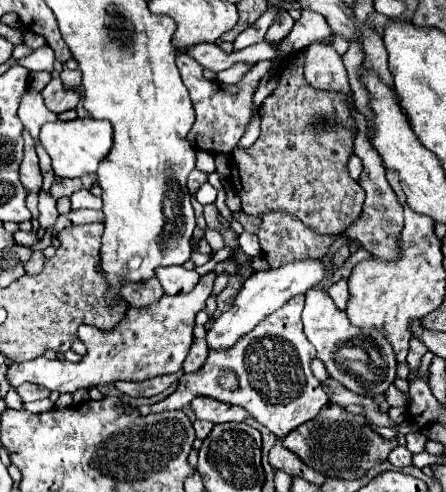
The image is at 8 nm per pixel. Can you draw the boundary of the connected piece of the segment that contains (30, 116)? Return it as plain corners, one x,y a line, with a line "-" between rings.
26,92
26,96
22,98
22,104
18,108
18,116
24,124
24,128
30,132
30,136
37,142
39,140
40,128
42,124
46,122
54,122
56,120
56,114
50,112
46,106
44,106
44,100
40,94
36,92

